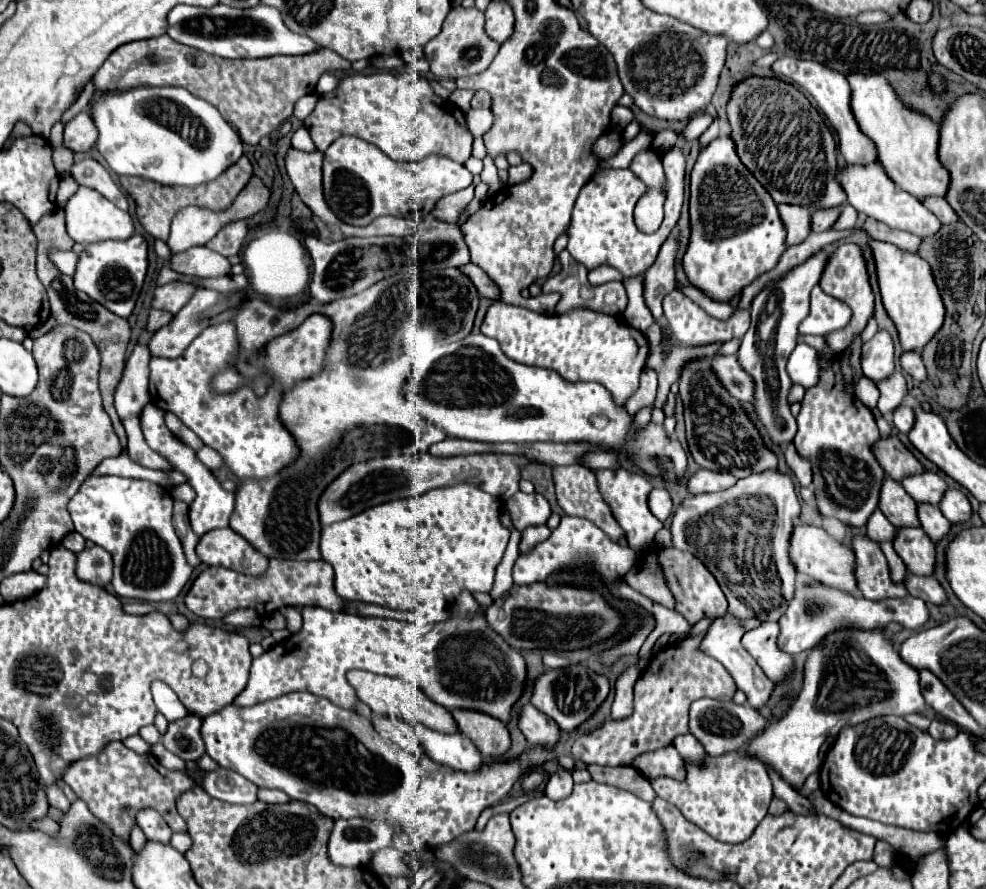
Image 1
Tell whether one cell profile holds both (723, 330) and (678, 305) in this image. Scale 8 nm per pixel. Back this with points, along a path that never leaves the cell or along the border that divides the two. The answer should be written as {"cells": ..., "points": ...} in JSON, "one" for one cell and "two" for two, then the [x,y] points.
{"cells":"one","points":[[717,335],[706,321]]}

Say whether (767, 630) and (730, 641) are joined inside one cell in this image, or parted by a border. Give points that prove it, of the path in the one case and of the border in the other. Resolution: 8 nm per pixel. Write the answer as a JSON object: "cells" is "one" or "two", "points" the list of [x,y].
{"cells":"two","points":[[747,630],[741,640],[744,649],[756,660],[757,666],[761,667],[766,677],[775,684]]}

